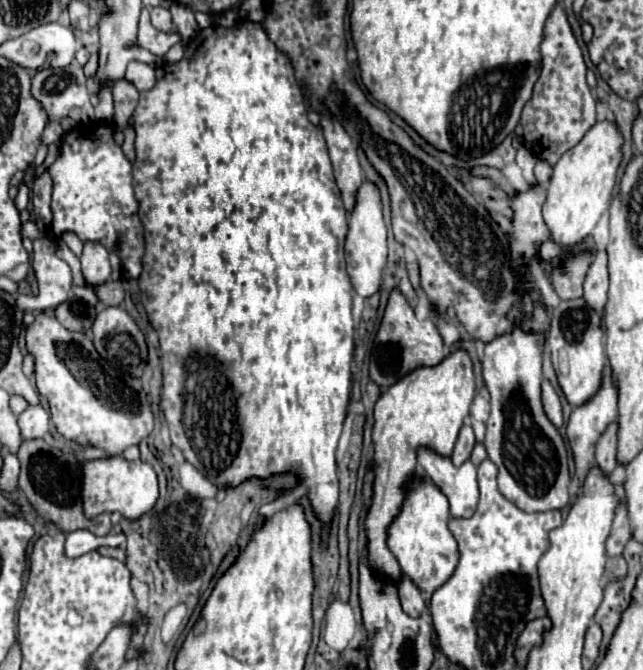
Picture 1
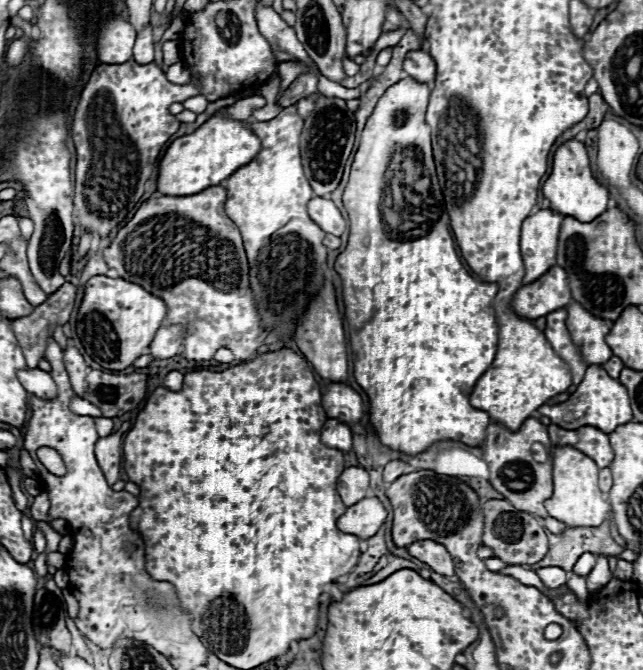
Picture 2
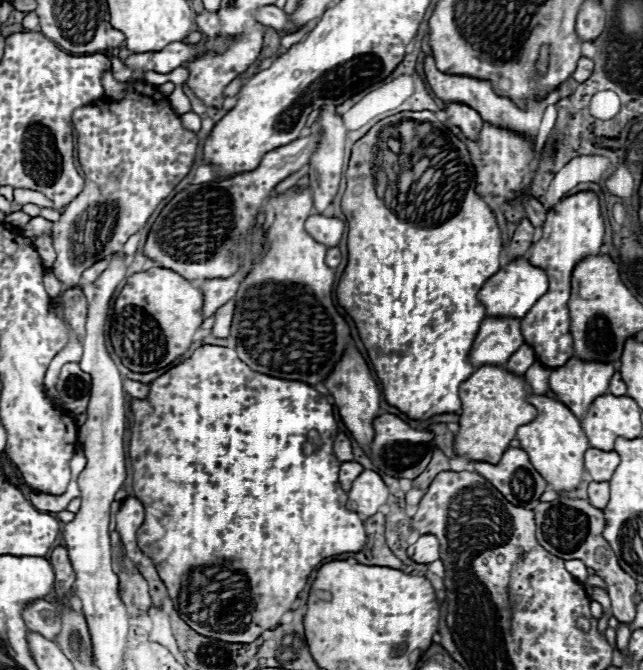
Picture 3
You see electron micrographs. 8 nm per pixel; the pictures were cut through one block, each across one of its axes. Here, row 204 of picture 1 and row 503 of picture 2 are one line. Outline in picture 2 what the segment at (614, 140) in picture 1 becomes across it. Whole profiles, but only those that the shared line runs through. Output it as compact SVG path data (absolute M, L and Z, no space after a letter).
M554 446L554 494L544 502L548 514L566 526L600 526L610 512L610 504L598 488L600 468L592 458L572 446Z

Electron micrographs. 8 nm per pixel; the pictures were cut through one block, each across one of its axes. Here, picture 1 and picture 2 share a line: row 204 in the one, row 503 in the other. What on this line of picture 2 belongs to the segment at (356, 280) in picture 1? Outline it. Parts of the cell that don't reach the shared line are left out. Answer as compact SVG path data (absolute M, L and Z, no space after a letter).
M370 496L348 506L348 510L338 520L338 528L358 538L370 538L378 532L384 520L386 520L386 510L382 502L376 496Z

